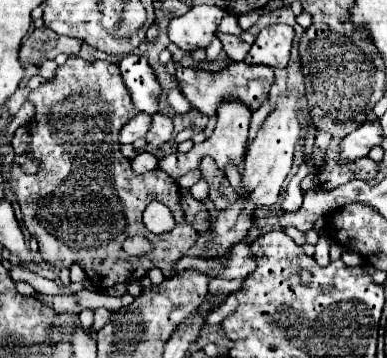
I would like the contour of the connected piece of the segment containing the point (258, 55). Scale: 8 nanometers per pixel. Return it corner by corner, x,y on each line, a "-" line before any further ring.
273,24
263,28
255,38
245,62
265,66
287,66
295,30
287,24

